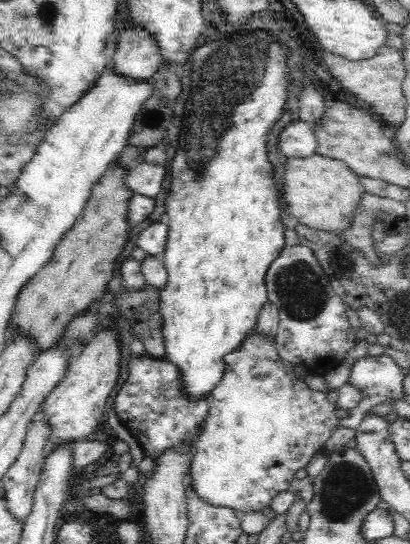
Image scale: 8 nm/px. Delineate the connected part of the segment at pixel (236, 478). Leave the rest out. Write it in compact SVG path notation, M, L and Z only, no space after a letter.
M251 333L247 337L247 341L243 343L241 349L237 349L235 353L226 356L227 371L221 379L221 383L215 387L212 392L213 405L208 409L208 414L205 417L205 429L203 435L197 441L194 456L190 468L188 469L187 485L189 485L189 492L193 494L193 498L199 500L199 504L207 506L207 508L214 508L217 510L231 510L237 517L247 513L262 513L264 509L272 507L275 497L281 493L287 492L291 481L295 479L295 474L299 469L306 468L311 459L315 457L319 451L324 451L327 440L330 439L331 434L335 428L341 426L340 418L335 413L336 407L329 402L327 392L316 391L307 386L303 381L301 373L293 365L284 363L279 359L276 352L276 347L273 341L262 341L260 337L256 337Z

